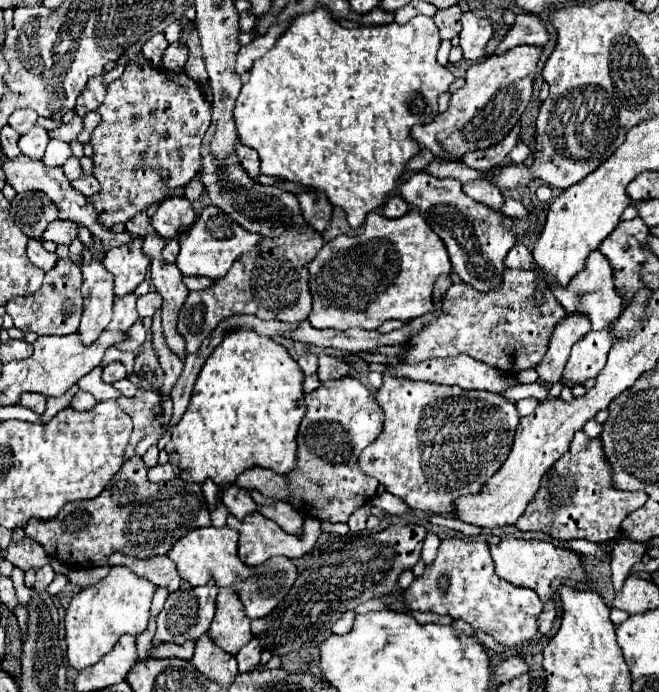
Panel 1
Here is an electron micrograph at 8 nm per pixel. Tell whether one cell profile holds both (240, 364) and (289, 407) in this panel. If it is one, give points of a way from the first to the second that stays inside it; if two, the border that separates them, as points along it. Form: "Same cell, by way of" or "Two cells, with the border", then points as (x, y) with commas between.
Same cell, by way of (278, 399)

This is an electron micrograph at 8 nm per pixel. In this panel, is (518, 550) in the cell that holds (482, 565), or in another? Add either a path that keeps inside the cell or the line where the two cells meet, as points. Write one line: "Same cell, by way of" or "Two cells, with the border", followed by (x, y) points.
Two cells, with the border (490, 546), (491, 558), (493, 559), (497, 576), (512, 582), (512, 585), (531, 588), (542, 599), (544, 608), (538, 617), (538, 629)

